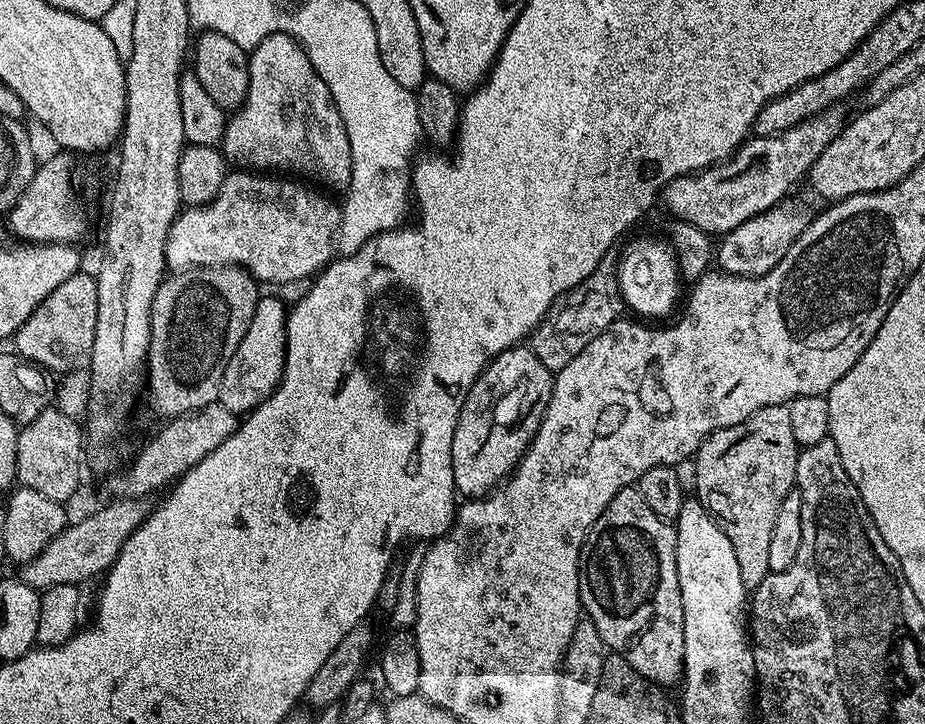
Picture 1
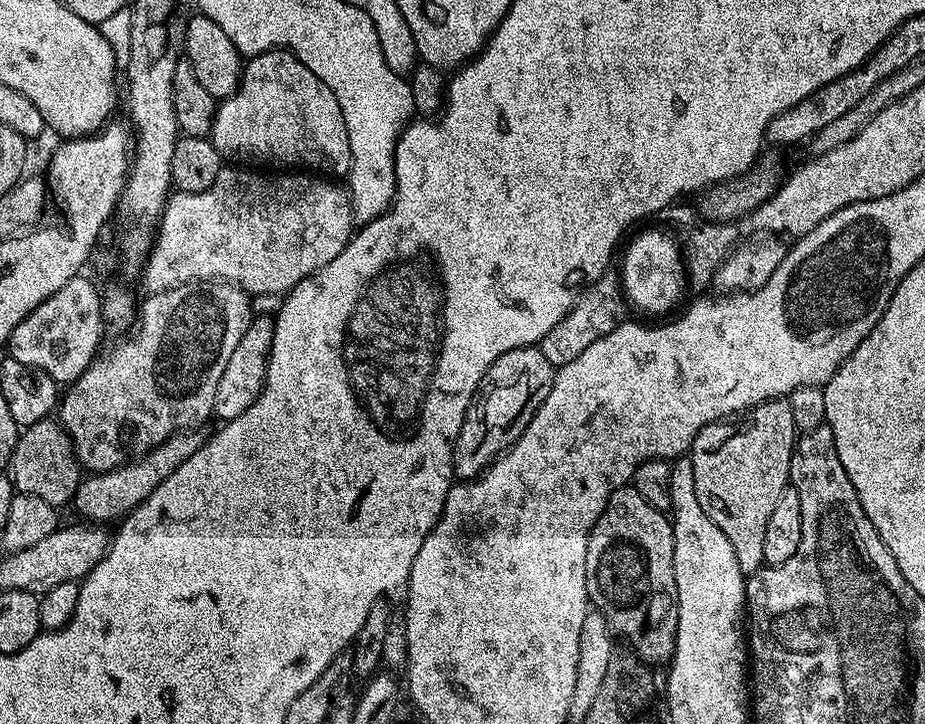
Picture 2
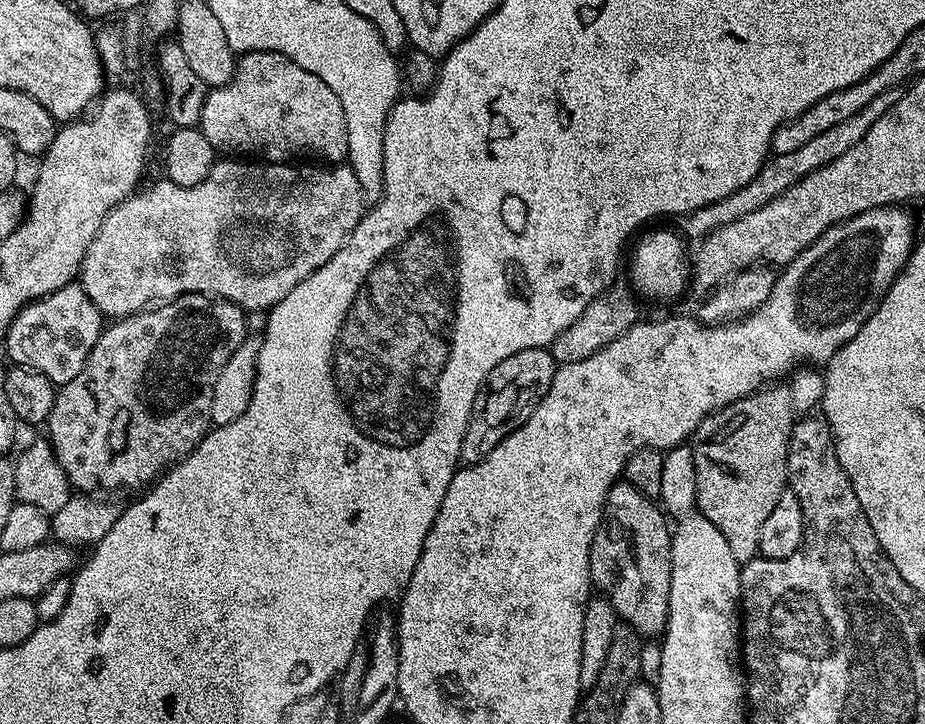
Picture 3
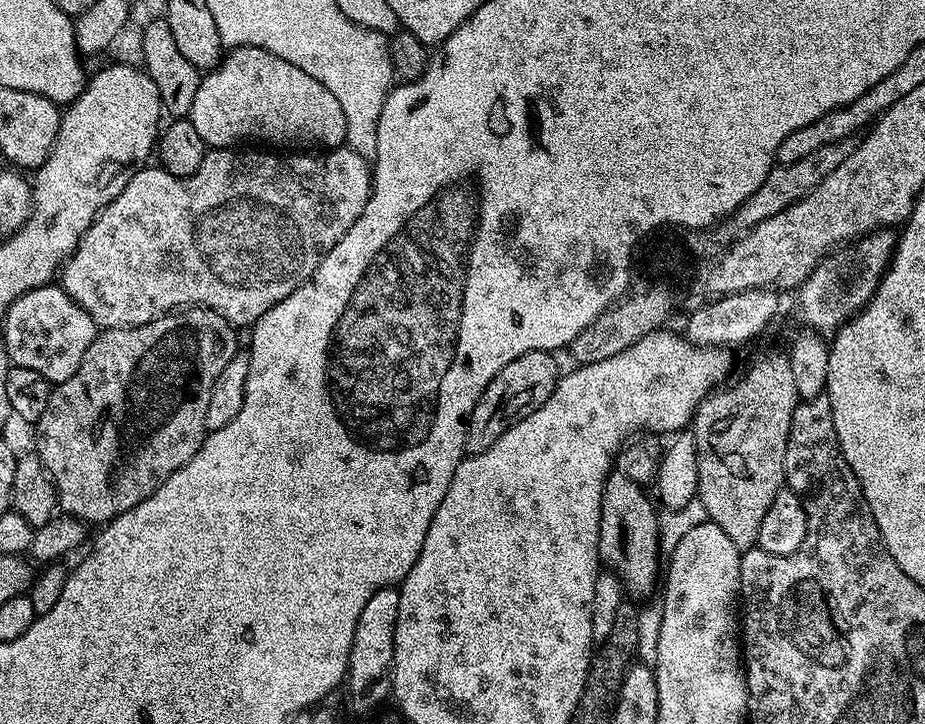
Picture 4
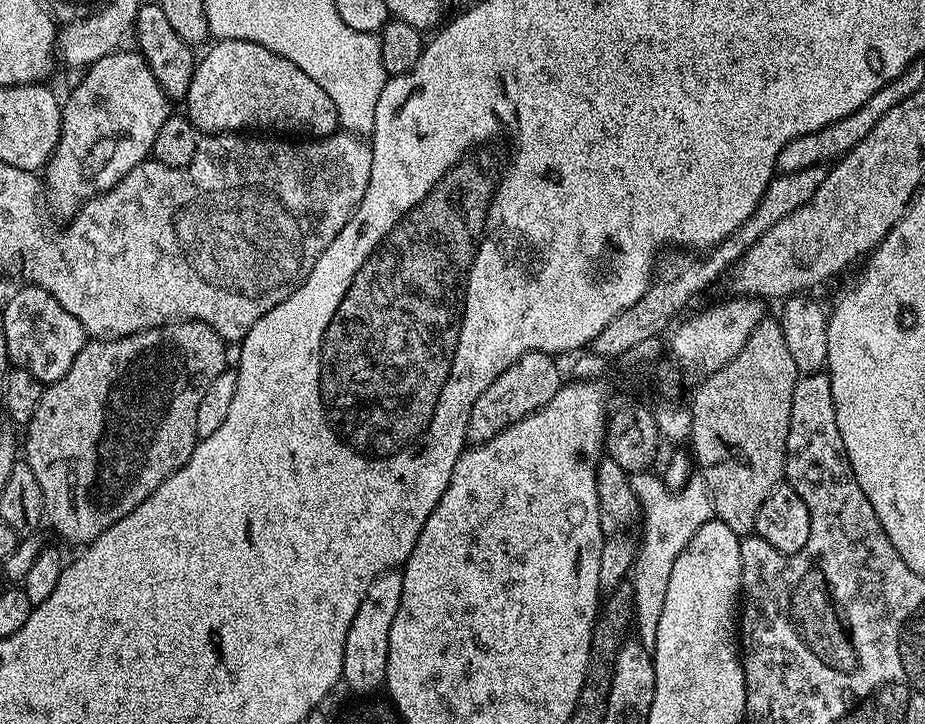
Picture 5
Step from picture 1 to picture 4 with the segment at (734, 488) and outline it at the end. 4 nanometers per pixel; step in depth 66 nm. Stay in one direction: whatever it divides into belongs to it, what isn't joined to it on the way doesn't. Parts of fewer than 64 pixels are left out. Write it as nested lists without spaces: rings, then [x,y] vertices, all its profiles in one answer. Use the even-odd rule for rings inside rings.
[[[783,351],[766,353],[761,360],[749,366],[748,373],[741,380],[734,380],[707,396],[698,406],[694,431],[698,446],[698,499],[705,507],[707,519],[718,525],[722,534],[726,534],[726,538],[730,538],[736,548],[743,550],[757,547],[756,539],[758,530],[762,530],[762,518],[766,518],[770,502],[774,502],[781,488],[785,487],[786,442],[790,438],[794,410],[801,399],[798,386],[794,386],[790,362]]]

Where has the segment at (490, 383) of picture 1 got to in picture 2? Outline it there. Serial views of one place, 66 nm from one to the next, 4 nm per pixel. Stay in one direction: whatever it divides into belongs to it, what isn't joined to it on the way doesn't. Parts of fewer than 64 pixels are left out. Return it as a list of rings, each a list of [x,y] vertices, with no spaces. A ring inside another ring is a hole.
[[[536,346],[515,348],[492,363],[472,395],[452,451],[452,471],[460,480],[476,479],[489,464],[515,444],[534,418],[538,406],[544,404],[546,394],[550,394],[555,377],[556,368]]]

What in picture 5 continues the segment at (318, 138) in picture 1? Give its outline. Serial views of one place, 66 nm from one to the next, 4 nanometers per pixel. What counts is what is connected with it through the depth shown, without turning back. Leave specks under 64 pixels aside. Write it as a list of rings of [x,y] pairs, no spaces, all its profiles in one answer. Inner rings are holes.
[[[216,40],[213,48],[205,56],[199,57],[194,78],[190,82],[190,90],[186,101],[186,115],[188,121],[196,127],[201,134],[240,134],[245,130],[264,130],[269,128],[272,134],[292,134],[297,132],[300,138],[319,138],[330,136],[340,128],[338,110],[303,70],[298,70],[294,62],[274,54],[274,50],[266,50],[266,46],[258,46],[258,42],[246,42],[245,40]]]

